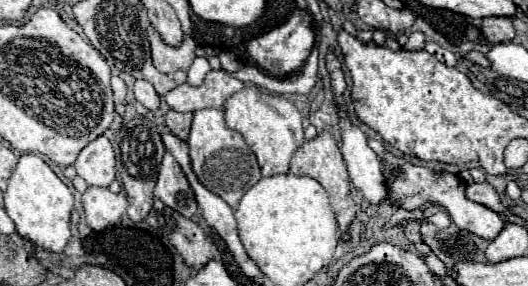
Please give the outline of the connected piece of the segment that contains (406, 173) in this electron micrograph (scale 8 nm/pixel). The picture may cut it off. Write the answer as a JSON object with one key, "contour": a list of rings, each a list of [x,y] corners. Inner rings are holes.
{"contour":[[[369,139],[369,147],[381,157],[383,161],[383,167],[385,167],[385,175],[387,175],[387,185],[389,185],[389,195],[391,195],[391,201],[399,207],[405,207],[407,211],[413,211],[417,209],[419,205],[431,201],[431,203],[439,203],[443,205],[449,215],[451,215],[451,221],[459,227],[459,229],[465,229],[477,237],[483,237],[483,239],[495,239],[503,227],[505,227],[505,221],[501,219],[499,213],[487,209],[485,205],[479,205],[479,203],[473,203],[465,197],[465,187],[459,183],[457,175],[451,175],[451,173],[433,173],[429,171],[427,167],[419,167],[419,165],[411,165],[395,155],[391,155],[383,145],[381,141],[377,139]],[[393,167],[401,167],[401,173],[397,179],[391,177],[391,169]]]}

